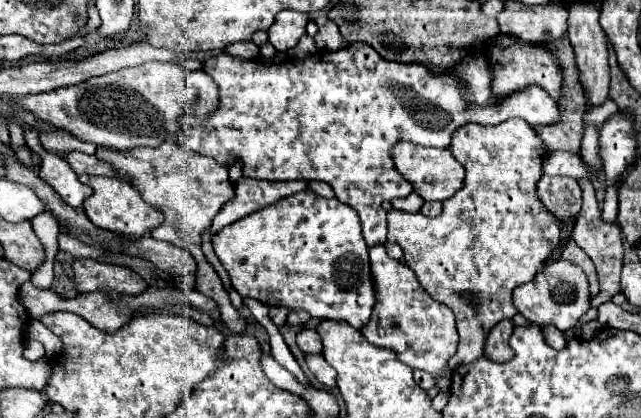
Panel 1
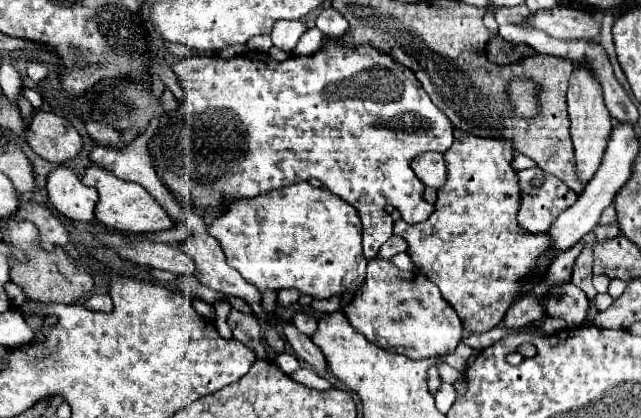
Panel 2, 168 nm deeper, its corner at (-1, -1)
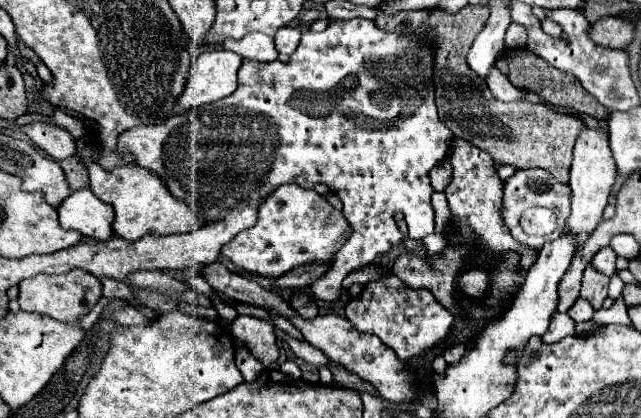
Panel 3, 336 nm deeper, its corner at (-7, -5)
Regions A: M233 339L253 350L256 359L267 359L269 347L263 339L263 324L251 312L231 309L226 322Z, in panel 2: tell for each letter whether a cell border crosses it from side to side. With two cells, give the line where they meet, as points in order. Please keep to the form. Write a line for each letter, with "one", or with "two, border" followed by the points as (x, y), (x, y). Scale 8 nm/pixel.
A: one

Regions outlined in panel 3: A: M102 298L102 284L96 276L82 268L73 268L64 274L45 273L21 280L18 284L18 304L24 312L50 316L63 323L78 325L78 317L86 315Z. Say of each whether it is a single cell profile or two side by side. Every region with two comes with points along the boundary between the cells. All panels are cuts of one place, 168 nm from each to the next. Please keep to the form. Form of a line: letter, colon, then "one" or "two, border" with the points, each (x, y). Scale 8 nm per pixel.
A: one

